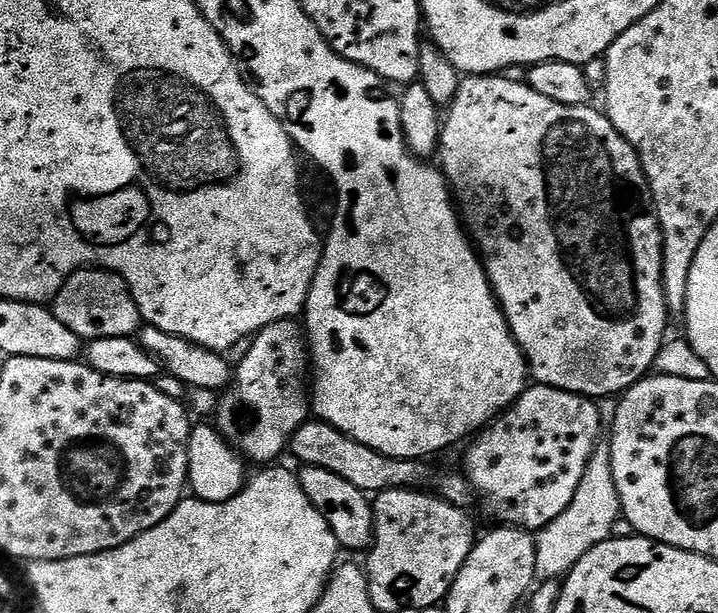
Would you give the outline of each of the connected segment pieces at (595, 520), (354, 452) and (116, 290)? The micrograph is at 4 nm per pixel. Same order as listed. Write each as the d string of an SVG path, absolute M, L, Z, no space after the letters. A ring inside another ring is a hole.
M600 442L597 443L594 454L586 466L586 474L582 474L582 482L578 482L578 490L570 506L566 506L566 510L562 510L562 514L558 514L554 522L535 533L534 570L544 578L553 575L552 568L556 568L557 577L567 576L575 564L582 562L582 558L586 558L586 554L594 550L594 546L598 546L615 533L612 531L621 520L620 499L612 473L612 452L607 443Z
M319 418L309 419L292 436L290 452L293 452L304 466L322 466L322 470L330 470L330 474L338 474L338 478L346 478L350 486L358 486L365 494L379 494L387 488L415 488L428 486L432 480L431 463L424 460L395 460L386 454L378 454L378 450L370 450L370 446L362 446L362 442L354 442L346 434L342 434L334 426L325 424Z
M82 268L61 286L51 310L62 326L74 330L81 341L98 338L135 337L142 327L140 311L128 284L117 272L106 268Z

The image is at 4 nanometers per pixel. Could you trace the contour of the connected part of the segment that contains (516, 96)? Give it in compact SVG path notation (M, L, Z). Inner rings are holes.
M502 74L465 75L442 120L438 164L462 217L463 227L470 233L478 255L484 261L484 272L492 284L500 309L508 319L512 336L524 352L531 379L536 384L579 396L616 398L653 371L656 355L666 342L664 331L668 328L670 313L664 297L664 235L660 233L652 191L648 188L648 179L634 146L614 130L599 107L592 107L562 106L562 102L550 102L550 98L542 98L542 94L528 83L510 82Z

